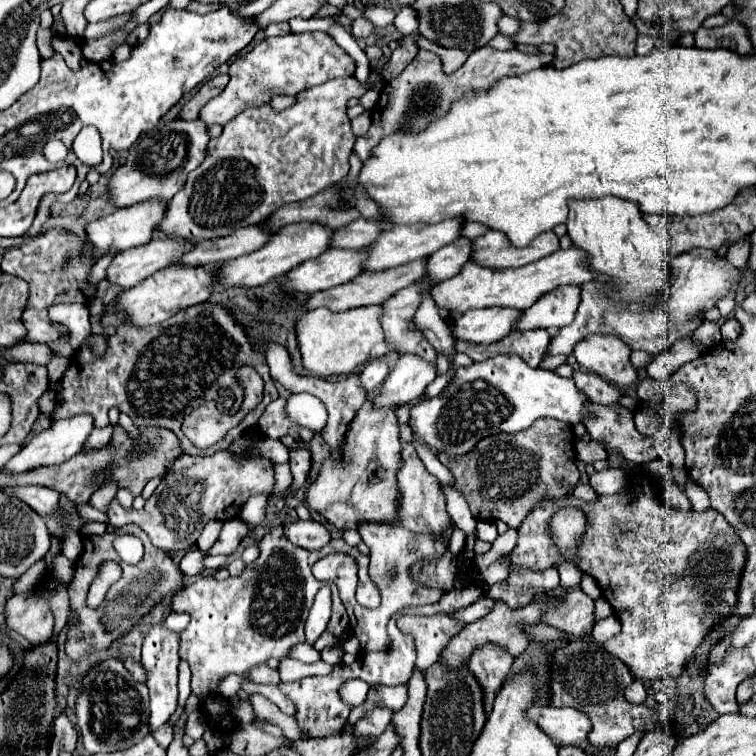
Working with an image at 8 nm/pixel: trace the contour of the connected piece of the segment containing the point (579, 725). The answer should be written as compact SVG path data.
M530 707L528 717L536 721L556 745L564 747L586 741L592 731L590 717L572 707Z

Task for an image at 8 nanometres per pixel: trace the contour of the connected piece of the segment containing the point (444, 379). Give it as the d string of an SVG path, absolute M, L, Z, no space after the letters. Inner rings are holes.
M452 369L446 373L446 375L440 375L440 377L436 377L430 385L428 385L428 389L426 389L426 393L424 393L424 399L432 399L432 397L436 397L436 395L440 395L442 393L442 389L448 385L448 381L452 379Z

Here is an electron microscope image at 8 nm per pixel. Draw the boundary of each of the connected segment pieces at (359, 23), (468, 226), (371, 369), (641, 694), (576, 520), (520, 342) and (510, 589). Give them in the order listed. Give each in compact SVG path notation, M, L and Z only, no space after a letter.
M360 17L360 19L356 19L354 23L352 23L352 35L354 37L370 37L374 33L374 25L370 23L370 21L366 21L364 17Z
M476 222L466 223L461 231L461 236L467 237L469 239L474 239L480 235L483 235L488 231L487 227Z
M384 359L368 361L366 367L364 367L362 373L360 373L360 381L362 381L364 389L366 389L366 391L372 391L376 385L380 385L380 383L386 379L388 371L390 371L390 369L388 369L388 365L386 365Z
M634 681L632 685L628 685L628 687L626 687L624 697L626 697L626 701L628 701L628 703L640 705L640 703L644 703L644 699L646 699L646 689L642 687L642 683L640 683L640 681Z
M564 507L560 509L552 519L550 519L550 531L554 535L556 545L560 547L560 551L566 553L574 553L574 549L578 547L578 539L582 535L582 531L586 529L584 523L584 515L580 513L580 509L573 507Z
M544 329L526 332L512 331L504 341L496 341L488 345L488 357L496 357L502 353L516 353L530 367L538 367L546 355L546 347L550 343L550 335Z
M546 569L546 571L518 571L510 573L508 579L494 583L494 585L484 585L484 595L494 599L494 601L506 601L508 607L524 607L528 605L536 593L552 593L558 589L560 577L556 569Z

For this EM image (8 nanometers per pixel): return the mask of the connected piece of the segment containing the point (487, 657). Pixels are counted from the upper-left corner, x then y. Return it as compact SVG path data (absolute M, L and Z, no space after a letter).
M482 645L480 649L472 651L468 665L484 689L486 713L490 713L494 695L500 691L500 687L508 679L512 661L514 657L506 649L500 649L500 645Z

